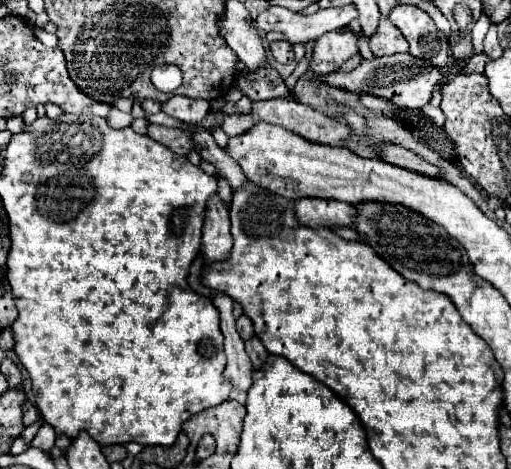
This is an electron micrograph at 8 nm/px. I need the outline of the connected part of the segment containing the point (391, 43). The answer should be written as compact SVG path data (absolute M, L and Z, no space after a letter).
M383 17L379 21L377 33L369 39L369 45L371 45L371 51L377 57L395 55L395 53L407 53L409 51L407 39L401 35L401 31L387 17Z

